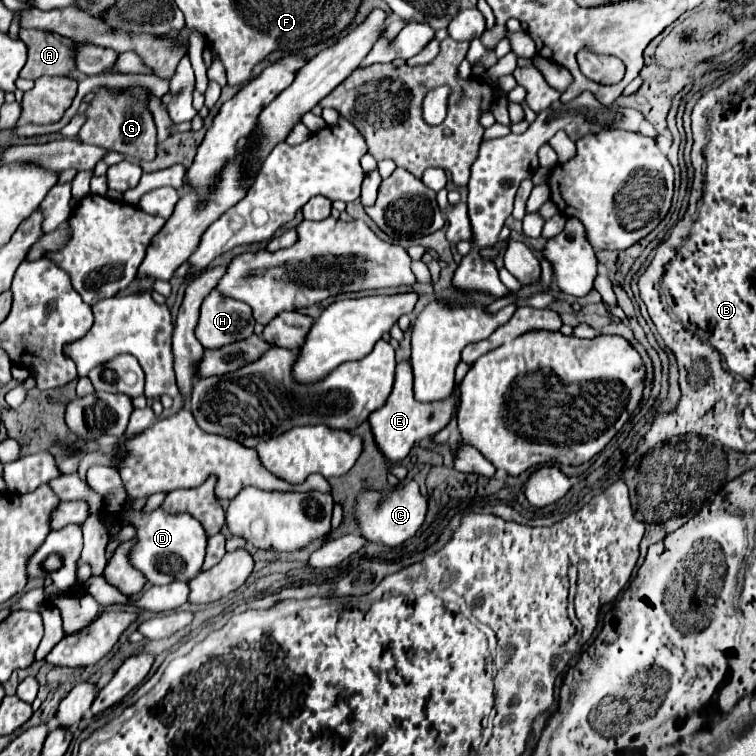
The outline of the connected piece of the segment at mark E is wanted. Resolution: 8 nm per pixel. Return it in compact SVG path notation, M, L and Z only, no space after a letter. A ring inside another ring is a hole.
M400 362L396 366L396 382L394 382L394 388L392 388L386 404L380 410L374 410L368 418L368 422L370 422L378 450L384 454L384 458L390 464L398 464L400 460L404 460L408 456L408 452L412 450L412 446L416 442L420 442L422 438L430 438L438 430L442 430L448 424L448 420L452 418L452 410L454 410L454 396L450 396L444 402L432 402L432 404L418 402L412 394L410 364Z

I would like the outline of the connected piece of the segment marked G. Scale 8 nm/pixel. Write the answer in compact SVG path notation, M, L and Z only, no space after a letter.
M96 90L96 98L90 102L88 108L88 122L78 132L80 142L94 144L104 150L114 150L134 160L154 160L156 158L156 126L152 114L146 108L146 98L142 92L128 92L118 98L108 96L106 90Z

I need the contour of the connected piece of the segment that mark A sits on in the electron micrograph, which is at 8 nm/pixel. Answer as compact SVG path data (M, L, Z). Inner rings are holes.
M22 30L20 38L28 48L28 58L19 77L70 76L78 70L76 48L82 46L80 42L44 30Z

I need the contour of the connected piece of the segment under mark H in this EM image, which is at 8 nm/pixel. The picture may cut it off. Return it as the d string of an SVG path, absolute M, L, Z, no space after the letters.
M212 290L200 308L196 338L206 350L222 348L236 340L248 338L254 332L252 310L238 300L224 298Z

